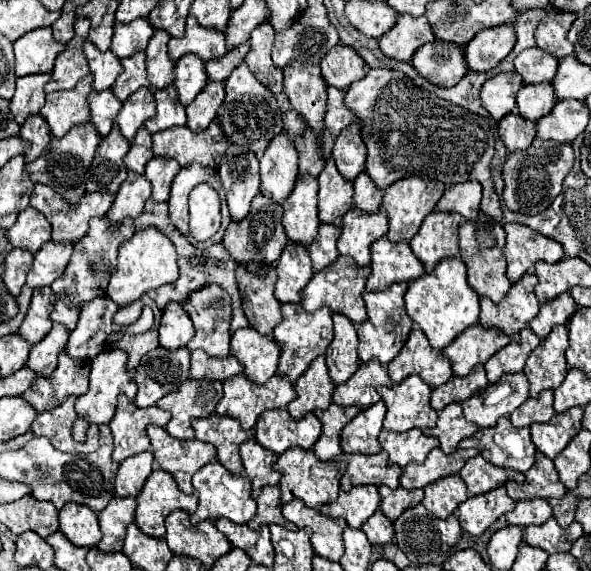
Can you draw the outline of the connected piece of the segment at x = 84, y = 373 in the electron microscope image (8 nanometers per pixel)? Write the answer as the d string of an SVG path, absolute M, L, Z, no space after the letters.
M60 353L60 363L56 371L50 377L38 377L32 381L30 389L22 395L26 403L30 403L36 413L50 411L66 397L80 397L88 391L88 375L90 375L90 363L82 359L72 359L66 353Z

